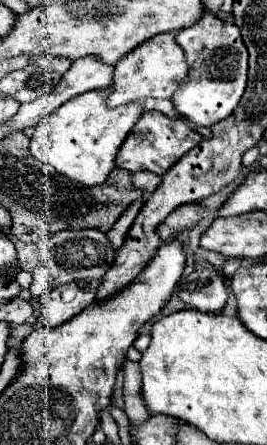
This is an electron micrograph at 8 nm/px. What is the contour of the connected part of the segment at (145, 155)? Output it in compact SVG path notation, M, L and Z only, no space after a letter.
M145 111L141 121L131 129L125 143L121 145L117 153L117 165L123 169L129 169L131 173L147 169L147 171L163 175L201 141L203 137L195 129L191 129L185 121L169 119L159 111Z

